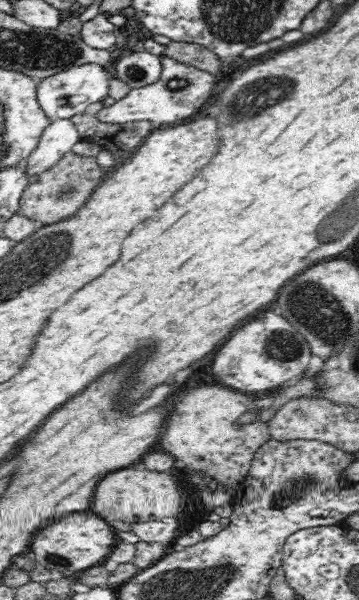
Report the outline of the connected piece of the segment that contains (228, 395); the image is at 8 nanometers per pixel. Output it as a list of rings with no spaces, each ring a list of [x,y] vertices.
[[[223,387],[193,389],[173,407],[167,421],[167,431],[159,439],[159,445],[175,459],[183,461],[189,471],[205,473],[233,492],[239,491],[243,479],[247,477],[256,451],[272,439],[270,427],[263,420],[237,425],[237,419],[243,413],[259,405],[243,393]]]

